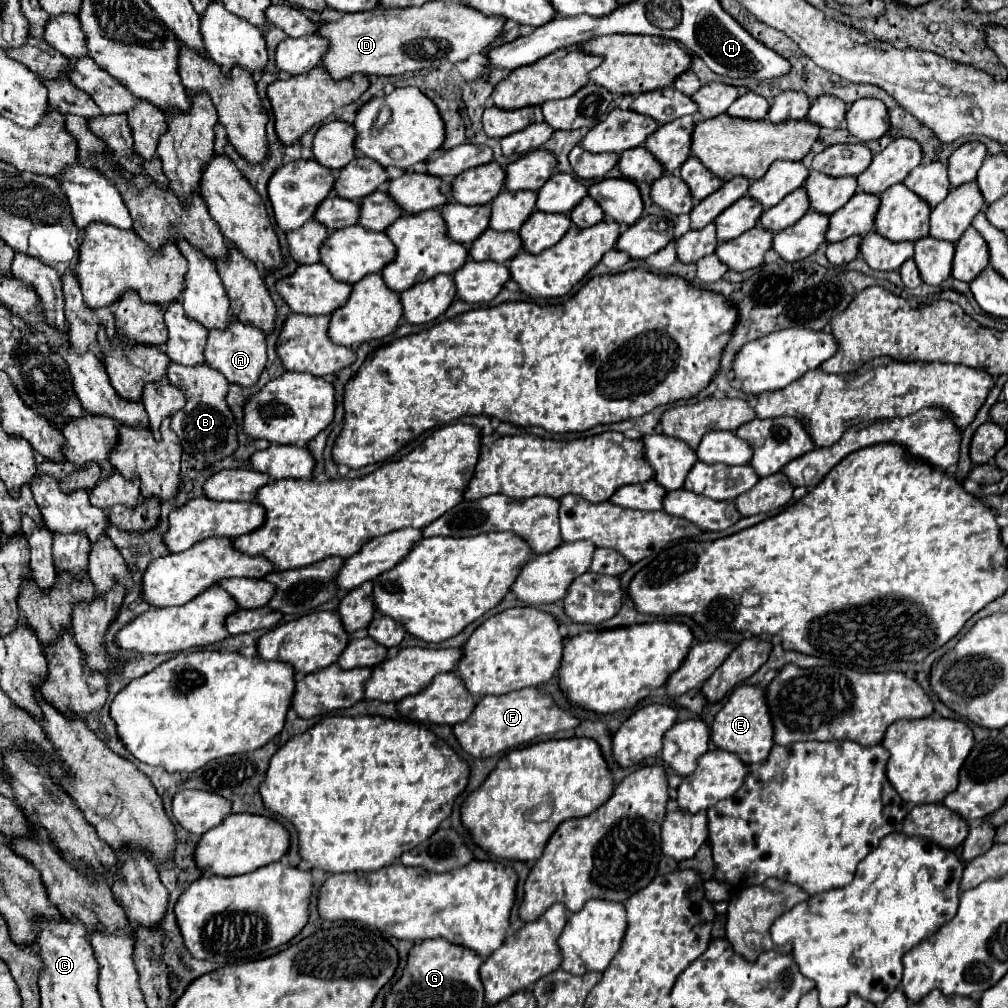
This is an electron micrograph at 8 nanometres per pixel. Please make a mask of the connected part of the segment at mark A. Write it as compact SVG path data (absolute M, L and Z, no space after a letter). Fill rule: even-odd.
M232 320L228 324L228 330L218 330L218 332L212 330L208 334L208 344L204 354L206 354L206 364L224 374L224 378L230 384L254 386L266 366L266 336L258 328L252 328L250 324L240 324L238 320Z

